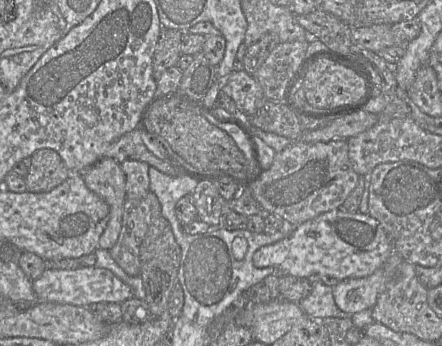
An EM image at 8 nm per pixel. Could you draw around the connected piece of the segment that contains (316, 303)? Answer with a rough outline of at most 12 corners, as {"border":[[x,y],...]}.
{"border":[[311,280],[312,290],[297,302],[316,320],[350,318],[333,298],[333,287]]}

